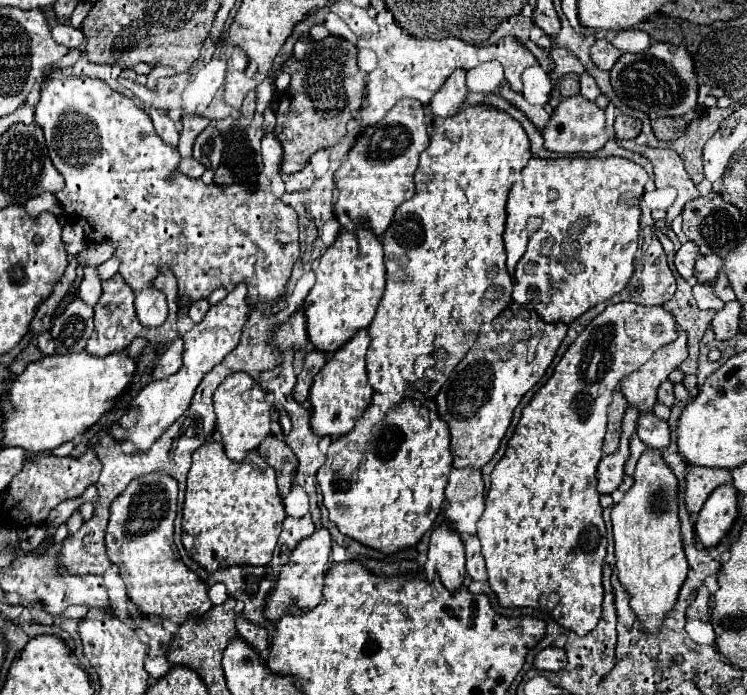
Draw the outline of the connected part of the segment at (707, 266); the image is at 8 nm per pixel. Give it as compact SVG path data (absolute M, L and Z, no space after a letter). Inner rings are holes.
M699 256L695 262L695 278L697 282L711 282L723 268L723 260L719 256Z

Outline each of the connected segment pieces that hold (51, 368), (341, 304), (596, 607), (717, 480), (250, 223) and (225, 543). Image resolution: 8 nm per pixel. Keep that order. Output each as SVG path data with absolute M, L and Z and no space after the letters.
M129 348L115 350L105 358L97 358L85 350L75 354L53 354L31 362L21 376L11 382L11 390L3 398L3 446L19 446L27 452L53 450L91 428L105 412L115 406L115 398L131 384L137 362L129 358Z
M359 228L355 232L343 230L333 246L329 246L327 252L319 258L315 274L317 282L303 304L307 336L315 350L323 354L333 354L359 330L369 328L375 316L375 308L385 288L383 246L379 238L365 228Z
M631 302L609 304L607 310L603 314L599 314L579 334L579 338L569 346L569 350L565 352L565 356L557 364L555 374L547 380L545 386L539 388L539 392L533 396L529 406L523 408L521 420L519 420L517 428L515 428L515 434L511 436L511 440L507 444L505 456L497 462L497 466L491 472L491 490L487 494L487 500L485 500L485 510L483 510L481 522L477 524L477 528L479 528L477 538L481 540L481 546L483 546L485 566L487 566L487 572L489 572L489 584L491 584L493 592L497 594L497 600L499 600L499 604L503 608L533 608L533 610L549 612L551 618L559 626L563 626L567 630L573 630L577 636L585 636L597 626L597 622L601 618L601 602L603 602L603 592L605 592L603 584L601 584L601 576L603 576L603 560L605 560L605 554L607 554L607 528L605 528L605 522L603 522L603 508L599 504L595 470L597 470L599 460L603 458L601 444L603 444L603 436L605 436L605 430L607 430L607 406L611 404L611 396L613 396L615 388L619 386L621 378L629 376L633 370L639 370L655 354L657 348L661 348L663 344L669 344L677 336L675 326L677 324L673 322L673 316L667 310L663 310L661 306L645 308L645 306L637 306L637 304L631 304Z
M689 466L685 478L685 508L689 514L697 514L707 496L721 484L729 484L731 474L723 468L703 468L703 466Z
M53 74L47 76L43 88L41 88L41 98L35 106L35 122L43 128L45 132L45 142L47 142L47 148L49 148L49 156L55 164L55 168L59 170L59 174L65 178L65 188L61 192L57 192L57 200L59 204L63 206L65 214L67 214L67 220L71 224L79 224L85 232L87 238L91 238L93 242L97 244L115 244L117 246L117 252L115 256L121 260L121 276L131 282L133 286L137 286L141 282L141 286L149 280L153 280L157 276L157 270L161 266L169 266L175 276L177 276L177 282L179 282L179 296L191 296L191 300L195 298L207 298L215 288L223 286L227 290L233 290L239 282L245 282L247 288L249 288L249 302L251 306L255 306L257 302L261 300L269 300L271 304L275 304L283 292L285 292L285 284L291 276L291 270L293 270L293 264L297 262L299 258L299 230L297 230L297 212L285 204L281 198L275 198L269 184L271 184L271 176L279 172L279 162L281 162L281 146L277 142L277 138L273 134L265 134L263 138L263 146L261 146L261 156L263 156L263 172L259 174L259 180L257 180L257 190L245 190L245 188L233 188L233 186L217 186L217 184L205 184L201 178L189 178L185 174L179 172L179 152L177 148L165 144L161 140L161 136L155 132L153 128L153 122L151 122L151 116L137 108L135 102L127 96L123 96L121 92L115 92L111 90L111 86L103 80L97 80L97 78L89 78L89 76L81 76L81 78L75 78L75 76L67 76L67 78L55 78Z
M207 440L193 454L193 466L187 478L185 506L183 506L183 546L187 554L209 574L227 566L265 566L269 564L273 550L277 546L277 538L281 532L281 524L285 520L283 500L277 494L273 468L259 458L257 452L249 452L245 462L237 464L229 460L223 452L223 446L215 440Z

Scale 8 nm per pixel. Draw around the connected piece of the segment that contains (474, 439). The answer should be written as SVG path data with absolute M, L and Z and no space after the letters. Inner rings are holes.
M515 302L481 328L477 342L435 398L439 416L449 426L453 468L481 470L495 456L511 424L513 410L525 392L545 376L565 334L567 326L563 322L541 322L533 310L525 310L525 306L517 306Z

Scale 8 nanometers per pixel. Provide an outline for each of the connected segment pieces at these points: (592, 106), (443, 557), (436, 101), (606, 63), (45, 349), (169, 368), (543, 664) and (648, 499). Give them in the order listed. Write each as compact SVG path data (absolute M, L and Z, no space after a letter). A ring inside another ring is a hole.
M581 94L565 98L551 114L547 126L543 128L543 140L545 148L551 152L559 152L565 156L577 156L577 154L593 154L605 146L607 132L605 132L605 114L601 108L597 108L595 102L583 98Z
M445 522L431 534L429 554L423 570L429 580L439 576L443 586L451 592L457 592L463 586L467 576L463 540L457 538L457 534L449 534L449 530L445 530Z
M455 70L447 82L443 84L443 88L431 98L429 108L435 116L441 118L449 118L455 116L463 104L467 96L467 88L465 88L465 70Z
M597 38L597 42L591 46L591 60L601 70L611 70L613 62L621 56L621 52L605 38Z
M43 332L39 338L37 338L37 346L43 354L53 354L55 352L55 344L53 344L53 338L49 332Z
M177 338L175 342L171 342L167 352L159 356L159 362L155 364L155 370L153 370L153 378L171 376L181 368L181 364L183 364L183 340Z
M543 648L535 660L533 660L533 666L537 670L549 670L549 672L557 672L557 670L563 670L565 668L565 652L559 650L559 648Z
M661 450L641 454L633 474L633 486L623 494L623 500L613 506L611 522L619 580L629 592L629 604L645 626L645 632L653 634L677 602L677 594L687 576L687 558L677 516L677 478L663 462Z

